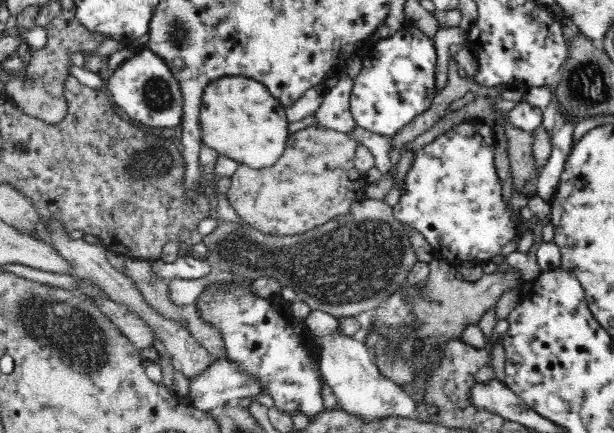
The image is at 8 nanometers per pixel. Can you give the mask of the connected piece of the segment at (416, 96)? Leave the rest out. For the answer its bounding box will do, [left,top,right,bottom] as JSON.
[350,24,438,136]

